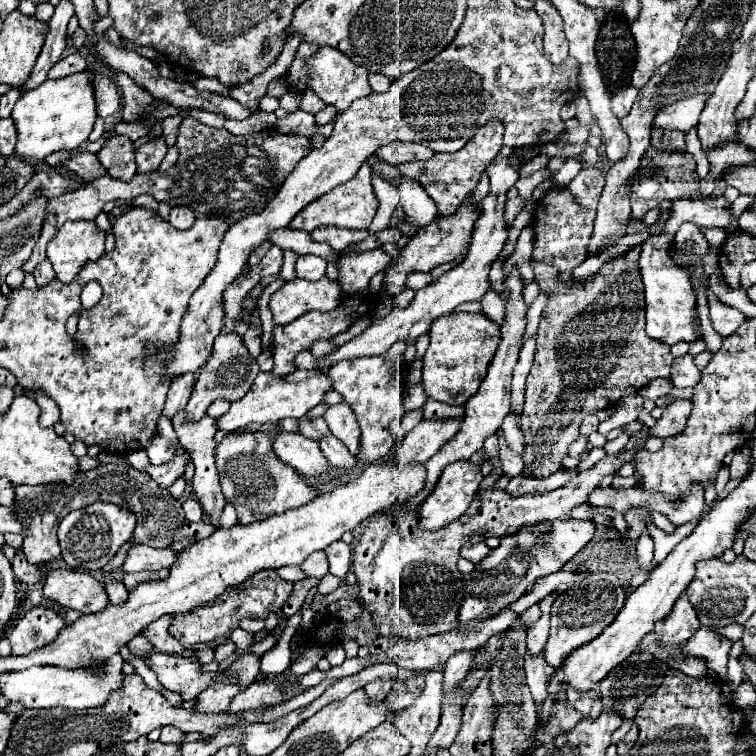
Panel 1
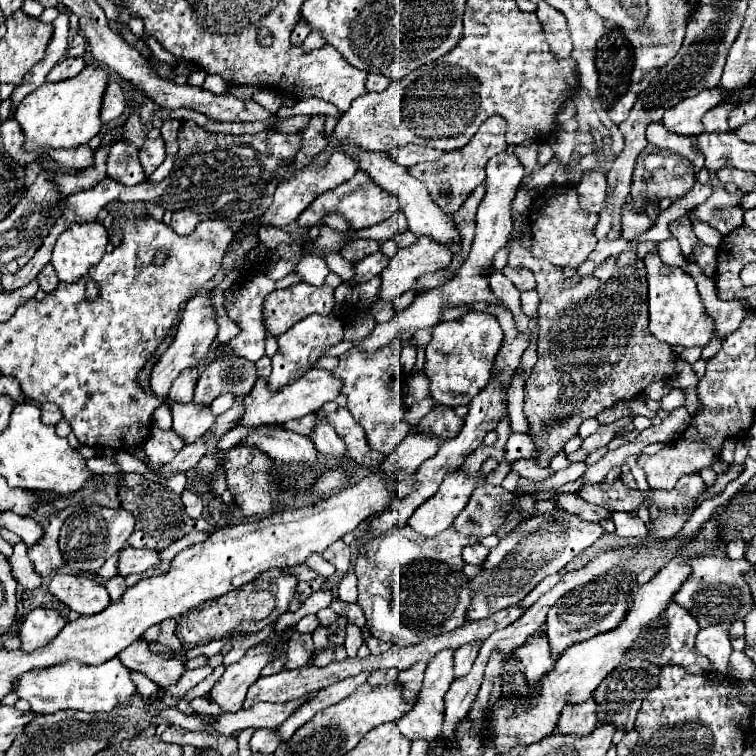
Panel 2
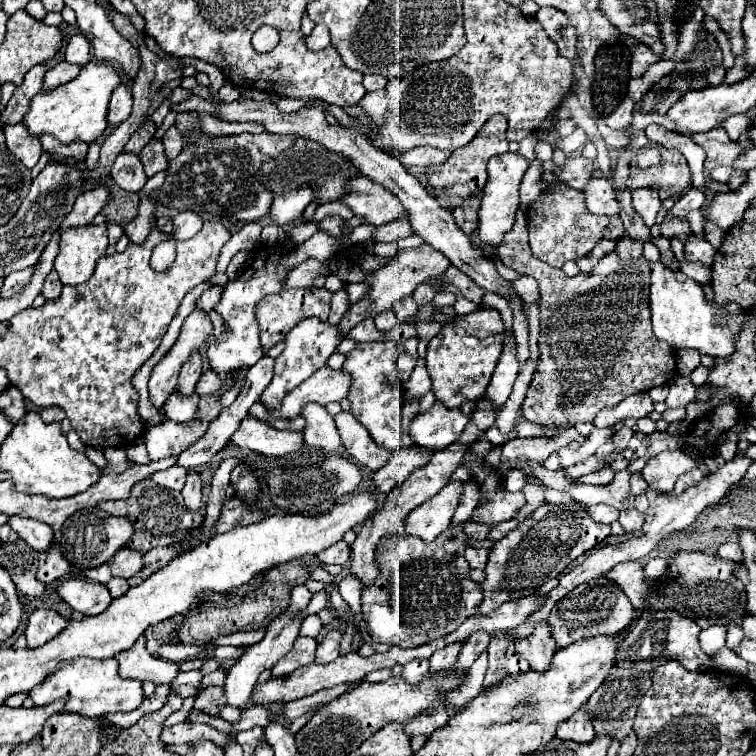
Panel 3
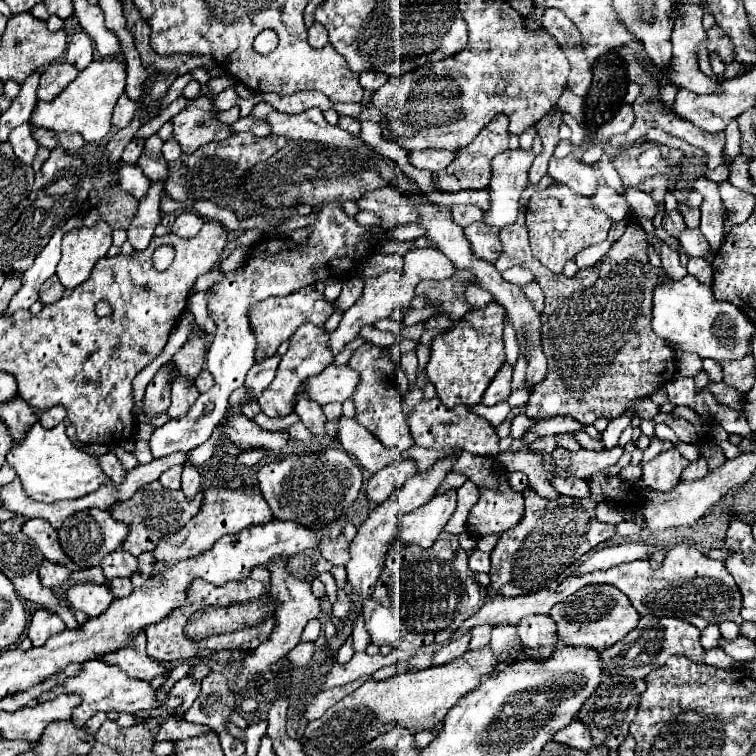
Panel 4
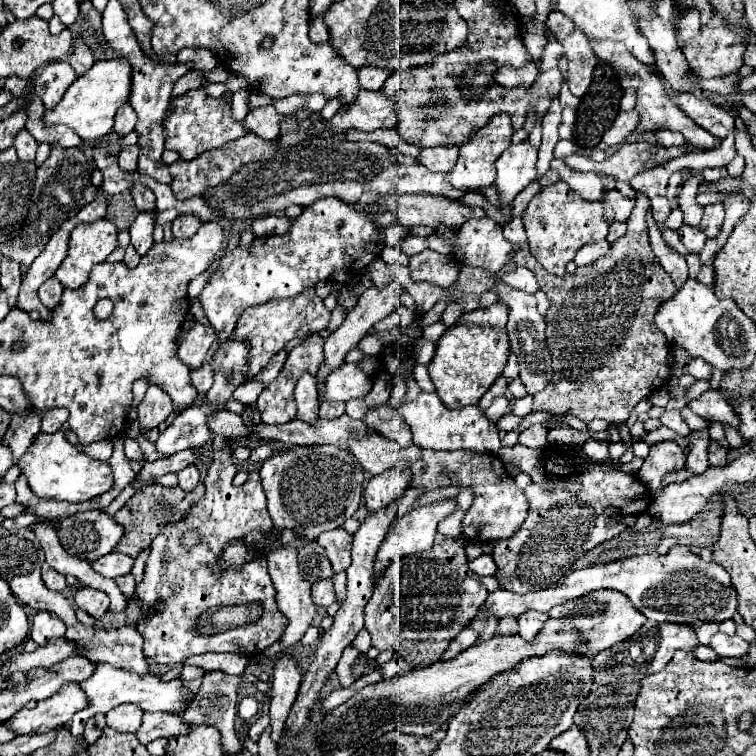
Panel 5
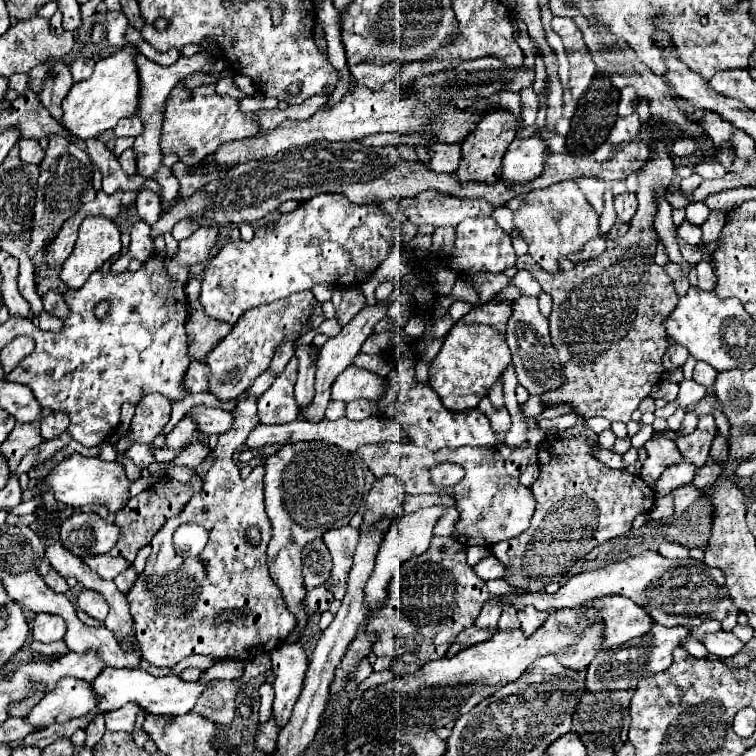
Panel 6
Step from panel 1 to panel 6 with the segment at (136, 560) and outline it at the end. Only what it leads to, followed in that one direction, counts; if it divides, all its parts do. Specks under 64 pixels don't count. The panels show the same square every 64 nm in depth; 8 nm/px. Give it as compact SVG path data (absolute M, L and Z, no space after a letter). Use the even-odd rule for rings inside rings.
M104 554L104 556L88 556L88 558L84 558L84 562L96 574L100 574L104 580L114 580L118 574L122 574L130 566L122 556L116 556L114 558L110 554Z

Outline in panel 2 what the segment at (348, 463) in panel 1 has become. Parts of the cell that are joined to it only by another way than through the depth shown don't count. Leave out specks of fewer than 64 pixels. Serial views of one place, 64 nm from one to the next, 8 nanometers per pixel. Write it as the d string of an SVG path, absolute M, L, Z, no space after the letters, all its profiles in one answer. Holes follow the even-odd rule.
M316 412L316 416L318 416L318 426L316 426L314 434L310 436L312 442L316 444L320 454L330 456L334 460L342 460L346 456L346 446L342 444L338 434L332 430L332 426L326 420L326 416L320 414L320 412Z

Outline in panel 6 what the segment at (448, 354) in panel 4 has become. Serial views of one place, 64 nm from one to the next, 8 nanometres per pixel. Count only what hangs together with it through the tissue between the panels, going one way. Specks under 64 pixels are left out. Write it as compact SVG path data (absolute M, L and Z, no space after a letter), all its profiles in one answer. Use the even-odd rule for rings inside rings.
M486 302L474 306L472 312L462 316L444 338L442 350L430 364L430 386L448 410L476 408L510 364L510 348L506 344L506 322L510 314L510 302Z

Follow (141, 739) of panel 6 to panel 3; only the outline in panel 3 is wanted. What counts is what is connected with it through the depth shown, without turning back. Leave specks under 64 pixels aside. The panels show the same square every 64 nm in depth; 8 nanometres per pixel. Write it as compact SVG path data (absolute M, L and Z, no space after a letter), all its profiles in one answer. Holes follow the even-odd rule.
M182 722L162 730L160 738L164 744L194 744L196 740L204 738L212 740L214 744L220 744L220 748L226 748L232 742L232 736L218 732L208 724L192 724L192 722Z

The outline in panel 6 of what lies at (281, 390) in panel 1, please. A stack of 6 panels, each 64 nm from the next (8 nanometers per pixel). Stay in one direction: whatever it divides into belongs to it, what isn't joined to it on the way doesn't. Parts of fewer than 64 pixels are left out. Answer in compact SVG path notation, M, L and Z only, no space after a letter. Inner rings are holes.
M348 366L332 382L332 400L342 402L350 402L356 398L374 400L380 394L382 394L382 378L358 366Z

